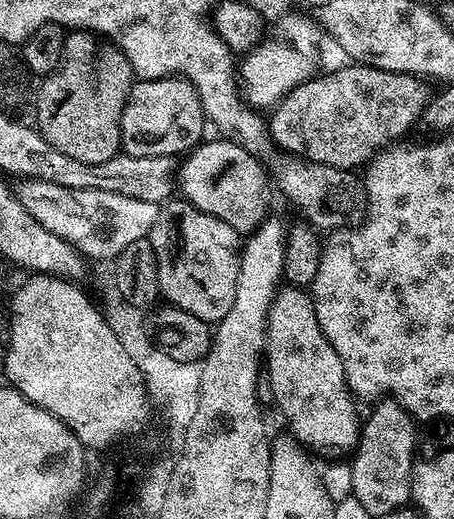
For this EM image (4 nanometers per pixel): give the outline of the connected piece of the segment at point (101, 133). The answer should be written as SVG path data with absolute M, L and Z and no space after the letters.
M73 29L64 36L64 59L58 69L47 75L36 90L36 119L34 125L41 136L58 152L82 160L82 164L102 164L121 153L120 125L126 100L132 91L134 75L130 60L107 38L90 30Z

